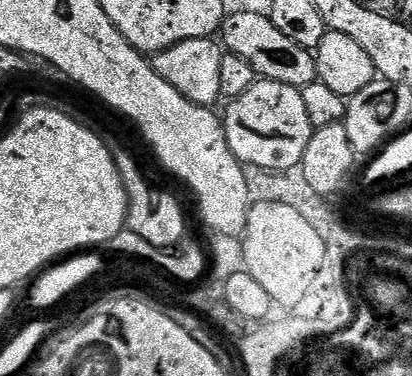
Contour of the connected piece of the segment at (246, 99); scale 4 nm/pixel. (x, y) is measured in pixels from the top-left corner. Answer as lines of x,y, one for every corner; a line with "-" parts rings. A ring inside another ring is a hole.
259,78
251,85
249,92
237,96
228,106
231,107
228,108
227,114
222,115
223,127
229,148
238,162
257,165
261,169
272,171
291,169
302,163
305,148
309,148
313,127
309,120
309,111
305,109
305,100
300,87

